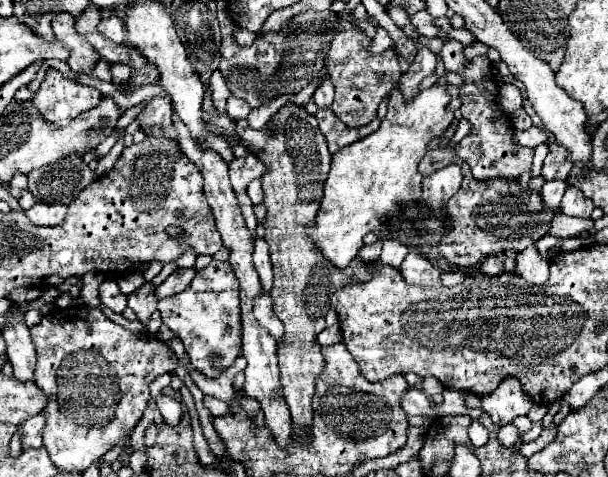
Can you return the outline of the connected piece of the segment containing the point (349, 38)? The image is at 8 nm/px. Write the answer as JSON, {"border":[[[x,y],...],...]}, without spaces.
{"border":[[[342,20],[336,28],[330,52],[326,56],[326,70],[330,74],[330,80],[336,88],[336,98],[332,104],[332,112],[346,124],[346,126],[366,126],[376,118],[378,106],[382,98],[390,94],[390,90],[398,84],[400,78],[400,64],[394,50],[386,50],[380,56],[368,54],[370,38],[358,30],[352,22]]]}

